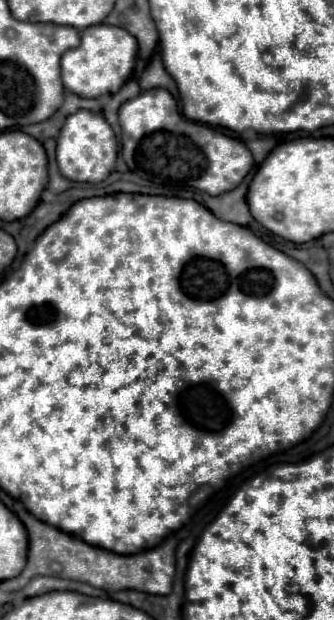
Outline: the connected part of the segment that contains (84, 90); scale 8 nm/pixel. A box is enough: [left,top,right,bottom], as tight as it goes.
[62,24,138,98]

